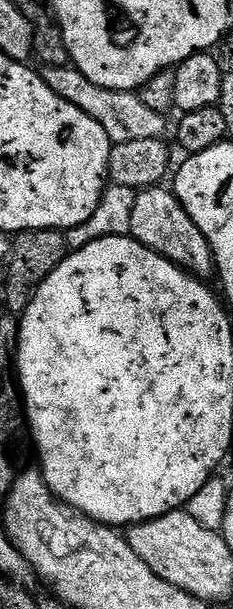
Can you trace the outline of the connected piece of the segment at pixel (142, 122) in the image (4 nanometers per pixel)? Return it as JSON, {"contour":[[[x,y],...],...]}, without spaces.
{"contour":[[[73,66],[44,67],[41,75],[51,90],[65,98],[65,102],[73,102],[77,110],[85,110],[89,118],[101,122],[101,126],[105,126],[105,134],[109,134],[112,145],[137,142],[139,136],[157,140],[166,137],[166,132],[168,135],[168,117],[157,110],[149,110],[149,106],[145,106],[145,102],[141,102],[141,98],[135,92],[105,90],[105,86],[97,86],[97,82],[89,82],[89,78],[85,78],[85,74],[81,74]]]}

